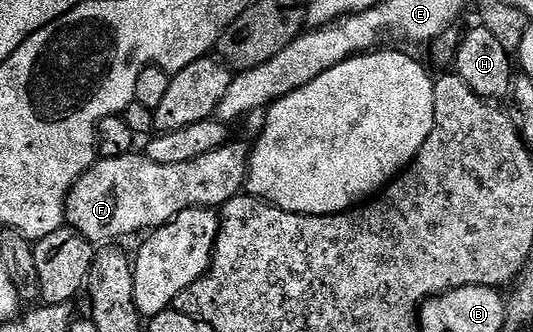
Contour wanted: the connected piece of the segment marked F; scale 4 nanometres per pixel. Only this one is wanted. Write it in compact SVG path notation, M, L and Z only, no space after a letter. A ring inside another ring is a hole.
M230 141L225 146L215 149L211 153L203 153L203 157L195 157L195 161L183 161L183 165L155 165L145 156L144 153L134 153L132 155L124 155L118 159L103 159L98 158L96 162L89 166L87 173L83 173L83 177L73 179L73 187L69 190L69 196L65 202L65 218L64 222L72 227L85 238L88 243L94 245L109 245L114 241L113 239L121 239L124 235L137 235L142 233L152 232L154 229L169 223L179 213L183 213L192 207L208 207L210 209L220 209L224 207L227 201L231 201L236 195L242 194L243 188L246 186L249 177L249 157L251 151L248 146L244 147L241 143Z

